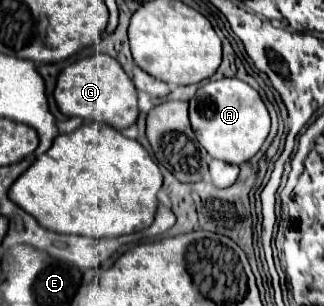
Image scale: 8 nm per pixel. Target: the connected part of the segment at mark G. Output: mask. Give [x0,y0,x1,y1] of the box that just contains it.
[53,53,152,152]

